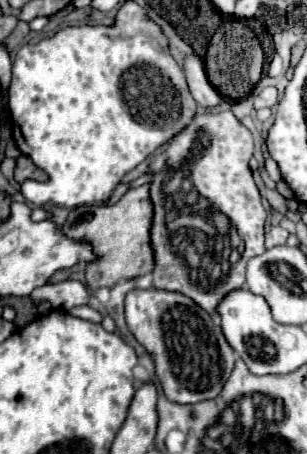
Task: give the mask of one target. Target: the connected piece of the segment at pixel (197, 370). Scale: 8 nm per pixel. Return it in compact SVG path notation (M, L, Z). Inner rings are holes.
M132 290L126 296L126 322L136 340L150 352L168 400L196 404L216 398L234 370L234 350L216 320L194 300L168 290Z

